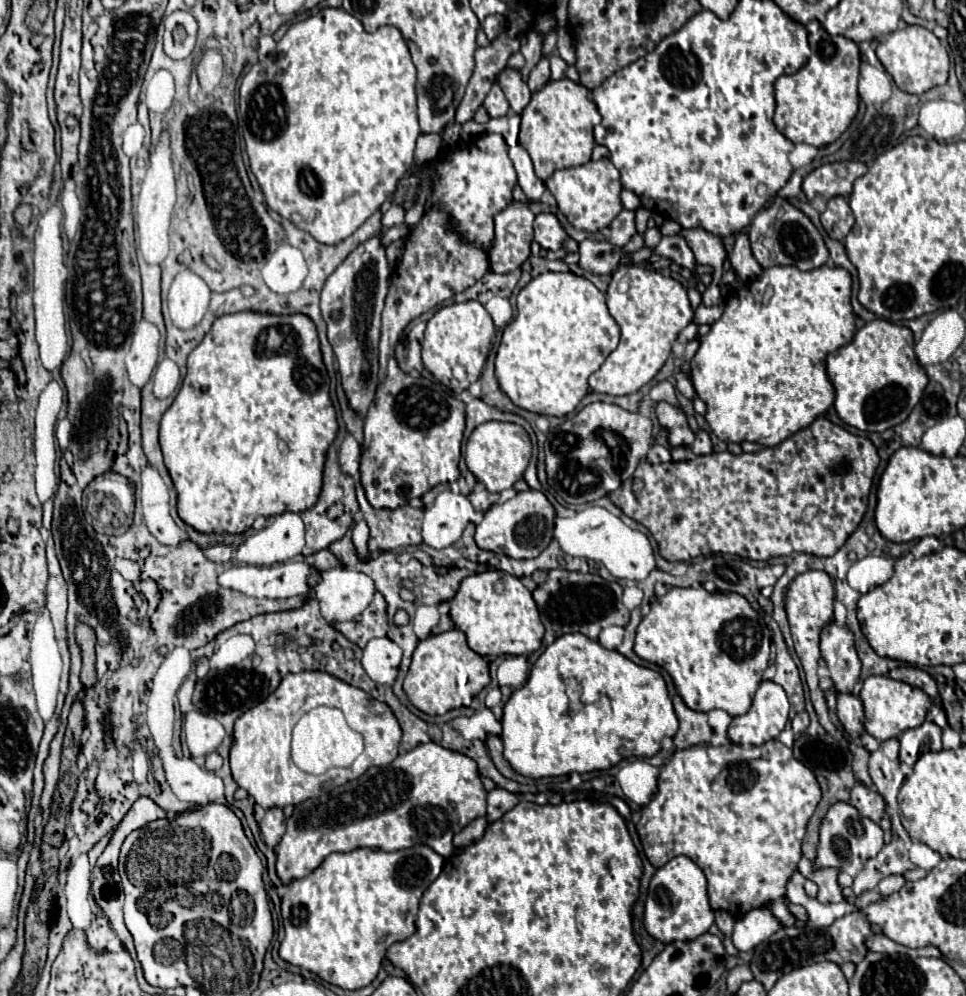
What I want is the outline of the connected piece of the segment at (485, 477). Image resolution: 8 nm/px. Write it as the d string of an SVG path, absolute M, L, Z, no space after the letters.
M487 421L477 425L471 437L467 439L467 449L465 449L467 467L475 475L475 479L483 483L485 489L491 493L501 493L503 489L511 489L523 477L529 459L531 459L529 433L515 423Z

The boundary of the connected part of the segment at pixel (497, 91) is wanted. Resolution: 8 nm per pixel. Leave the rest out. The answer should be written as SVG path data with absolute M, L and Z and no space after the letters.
M497 83L491 87L489 95L485 97L483 107L487 109L487 113L491 117L505 117L509 113L509 103L507 103L507 99L505 99L505 95Z

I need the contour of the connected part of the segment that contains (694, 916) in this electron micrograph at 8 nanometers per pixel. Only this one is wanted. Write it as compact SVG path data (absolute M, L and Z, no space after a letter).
M679 855L657 869L649 883L643 923L647 933L663 943L695 939L709 931L713 925L713 909L707 897L707 879L691 859Z

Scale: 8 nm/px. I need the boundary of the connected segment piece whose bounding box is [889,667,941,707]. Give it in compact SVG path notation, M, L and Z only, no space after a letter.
M899 667L899 669L893 669L889 673L889 677L897 679L897 681L903 681L907 685L913 685L913 687L923 689L929 695L929 699L933 701L933 705L939 705L941 707L941 697L939 697L937 685L935 685L935 681L925 671L921 671L917 667Z

